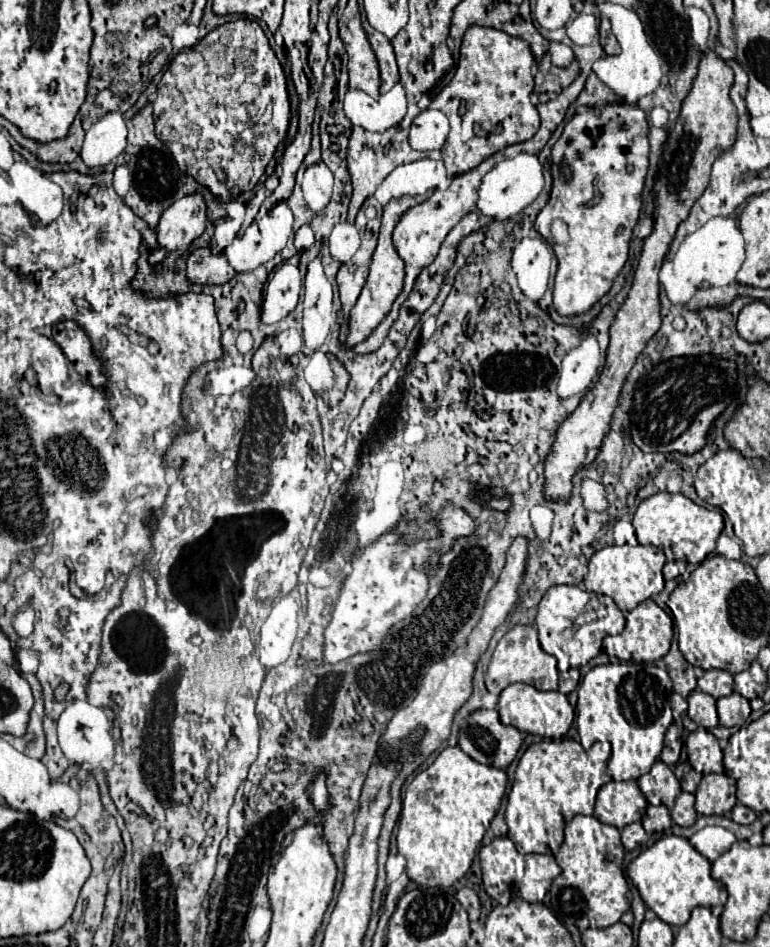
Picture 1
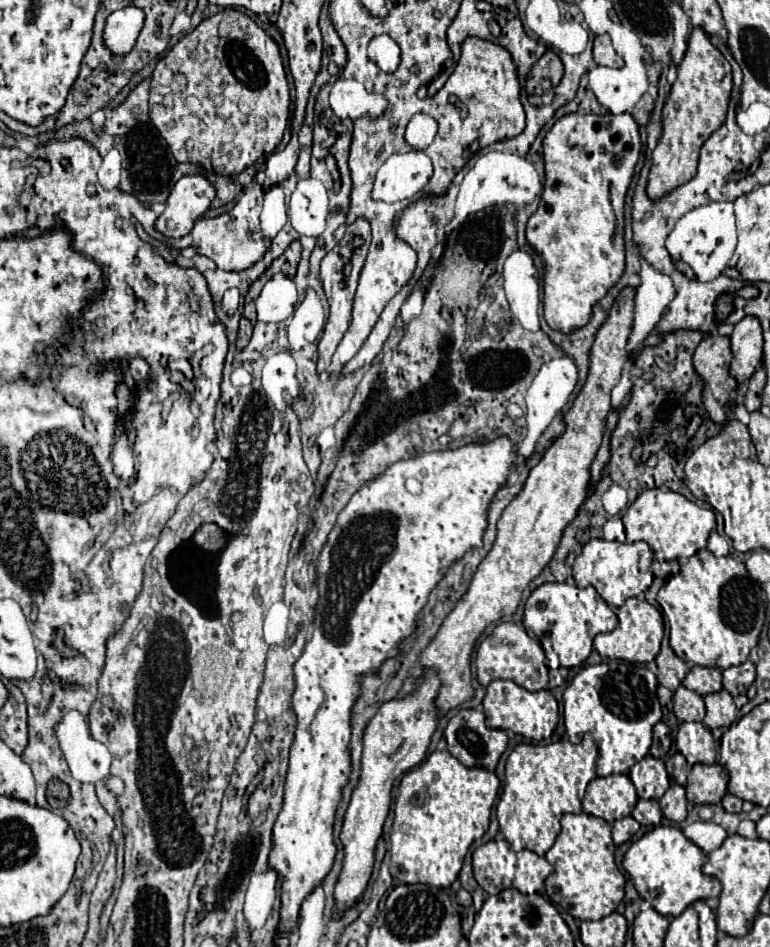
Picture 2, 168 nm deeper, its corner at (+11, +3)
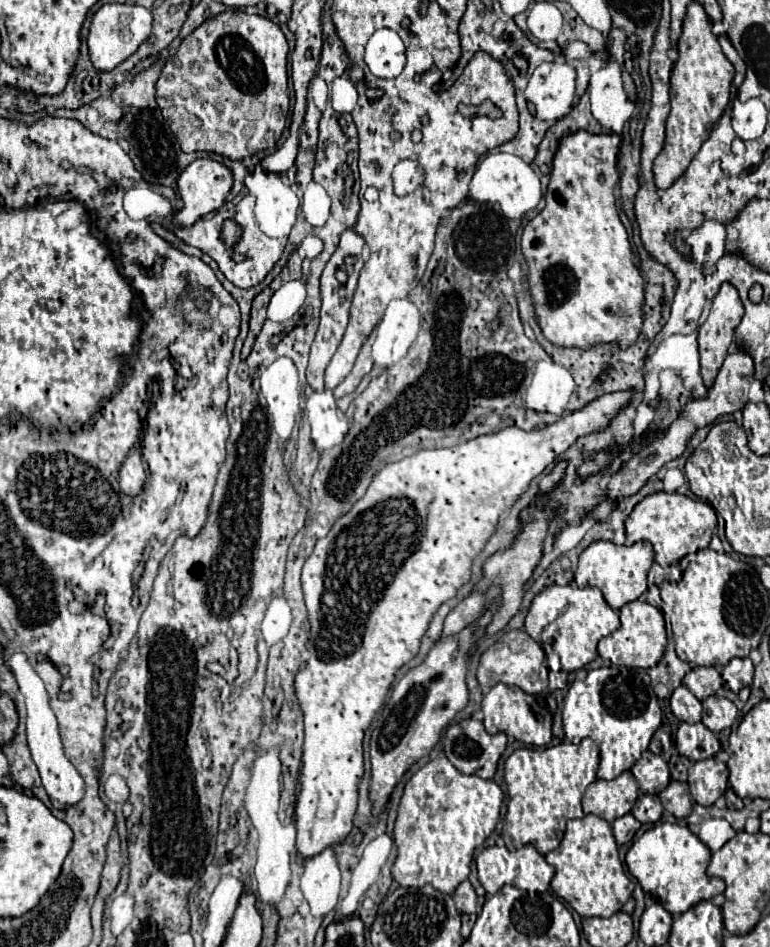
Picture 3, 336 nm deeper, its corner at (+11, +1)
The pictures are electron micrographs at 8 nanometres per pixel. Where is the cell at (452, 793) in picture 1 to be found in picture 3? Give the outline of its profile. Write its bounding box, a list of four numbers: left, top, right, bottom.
[391,755,503,893]

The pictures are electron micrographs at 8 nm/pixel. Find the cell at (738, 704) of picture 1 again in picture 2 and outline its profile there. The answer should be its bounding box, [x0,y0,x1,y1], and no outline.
[703,689,737,729]

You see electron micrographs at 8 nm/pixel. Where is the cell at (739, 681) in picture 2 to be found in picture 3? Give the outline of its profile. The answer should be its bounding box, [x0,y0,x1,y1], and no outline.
[721,657,753,693]

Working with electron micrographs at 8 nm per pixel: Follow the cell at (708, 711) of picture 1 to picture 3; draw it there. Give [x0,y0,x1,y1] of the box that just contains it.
[671,685,703,723]

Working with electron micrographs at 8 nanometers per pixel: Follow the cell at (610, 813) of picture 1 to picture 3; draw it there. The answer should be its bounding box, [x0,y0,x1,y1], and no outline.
[583,771,639,823]

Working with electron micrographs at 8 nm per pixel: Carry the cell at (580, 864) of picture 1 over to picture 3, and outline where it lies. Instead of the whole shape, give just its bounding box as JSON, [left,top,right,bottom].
[545,815,633,917]

